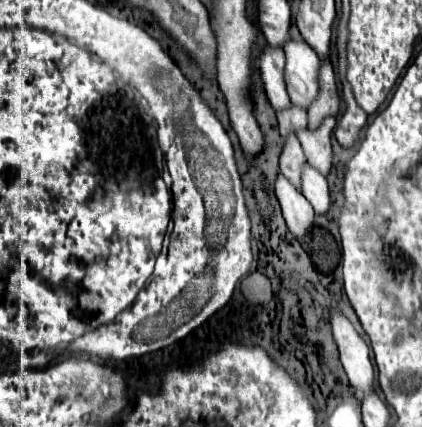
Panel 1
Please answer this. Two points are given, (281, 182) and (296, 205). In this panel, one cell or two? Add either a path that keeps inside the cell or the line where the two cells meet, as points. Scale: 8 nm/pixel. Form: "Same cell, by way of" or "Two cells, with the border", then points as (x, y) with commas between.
Same cell, by way of (289, 194)

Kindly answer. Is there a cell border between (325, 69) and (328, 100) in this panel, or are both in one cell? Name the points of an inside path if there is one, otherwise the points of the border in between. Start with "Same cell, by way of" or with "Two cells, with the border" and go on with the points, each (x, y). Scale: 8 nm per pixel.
Same cell, by way of (331, 85)

